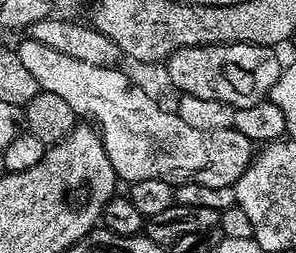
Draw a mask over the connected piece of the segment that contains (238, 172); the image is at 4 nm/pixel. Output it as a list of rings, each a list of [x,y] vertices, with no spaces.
[[[28,36],[23,37],[22,43],[17,43],[16,49],[24,68],[27,72],[32,72],[32,76],[36,76],[39,90],[61,96],[72,107],[75,116],[82,120],[89,119],[93,123],[102,137],[104,152],[108,152],[108,160],[114,173],[121,181],[123,178],[123,183],[164,180],[171,184],[191,182],[210,188],[224,188],[238,182],[254,159],[256,146],[248,140],[248,136],[240,136],[240,132],[232,128],[220,132],[204,132],[200,128],[191,128],[184,124],[184,120],[180,120],[177,112],[173,109],[165,110],[144,87],[137,86],[122,68],[100,68],[96,64],[84,64],[84,60],[64,56],[64,52],[56,52],[56,48],[48,48],[40,44],[40,40],[32,40]]]

